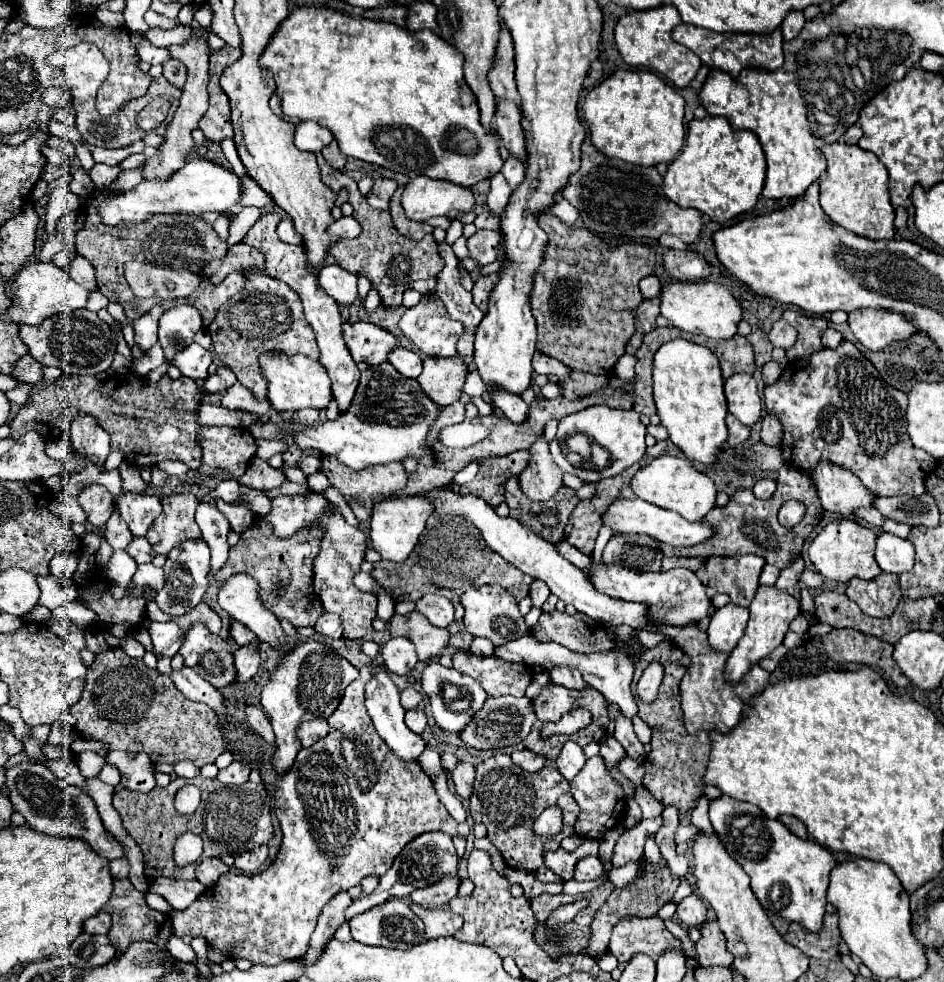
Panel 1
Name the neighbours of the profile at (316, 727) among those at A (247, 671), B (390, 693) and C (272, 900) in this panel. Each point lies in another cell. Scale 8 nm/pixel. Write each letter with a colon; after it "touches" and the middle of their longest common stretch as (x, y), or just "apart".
A: apart
B: apart
C: touches (321, 737)

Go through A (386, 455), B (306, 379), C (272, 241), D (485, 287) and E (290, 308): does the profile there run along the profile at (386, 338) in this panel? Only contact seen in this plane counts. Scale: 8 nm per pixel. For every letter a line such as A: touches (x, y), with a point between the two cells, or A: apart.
A: touches (378, 365)
B: apart
C: touches (346, 346)
D: apart
E: apart

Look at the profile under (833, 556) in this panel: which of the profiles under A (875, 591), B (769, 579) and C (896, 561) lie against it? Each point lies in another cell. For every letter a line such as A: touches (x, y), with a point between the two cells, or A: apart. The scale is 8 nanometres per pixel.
A: touches (864, 579)
B: apart
C: touches (874, 555)

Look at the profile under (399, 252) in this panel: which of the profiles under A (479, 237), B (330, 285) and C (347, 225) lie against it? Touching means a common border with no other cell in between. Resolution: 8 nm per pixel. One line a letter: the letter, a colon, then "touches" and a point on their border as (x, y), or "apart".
A: apart
B: touches (346, 270)
C: touches (360, 230)

